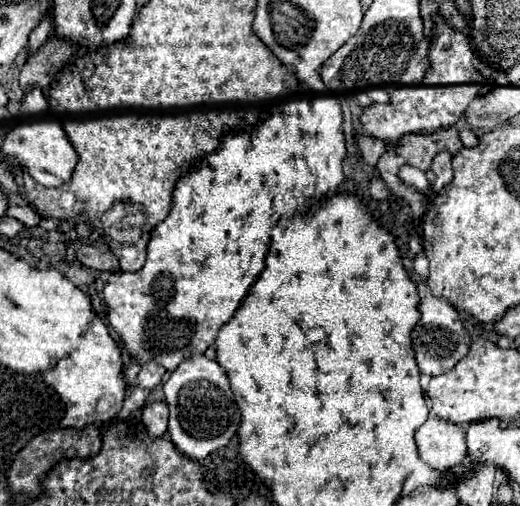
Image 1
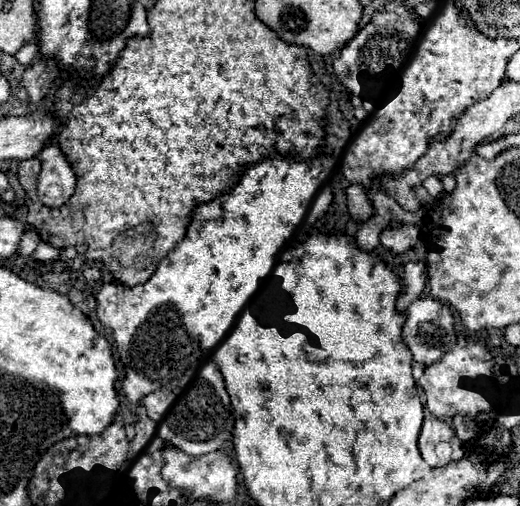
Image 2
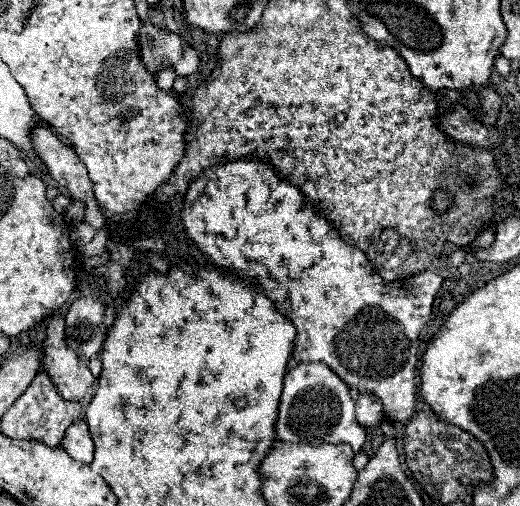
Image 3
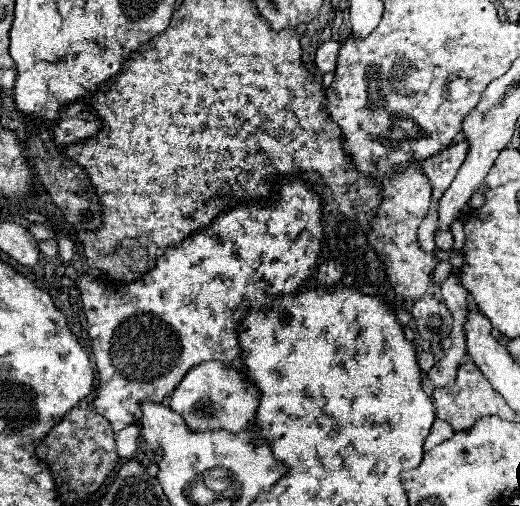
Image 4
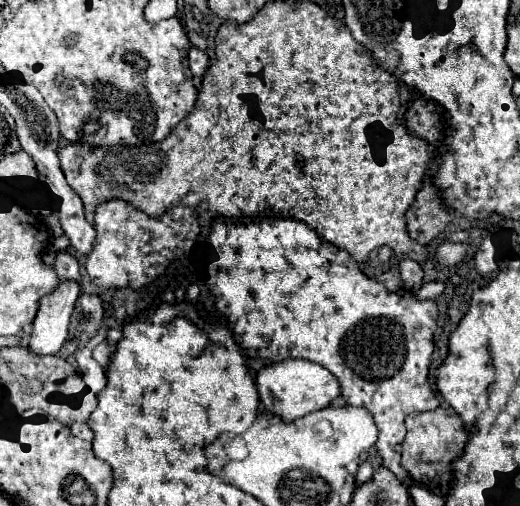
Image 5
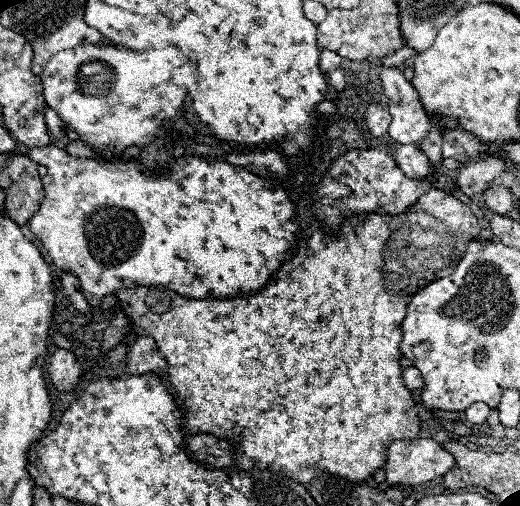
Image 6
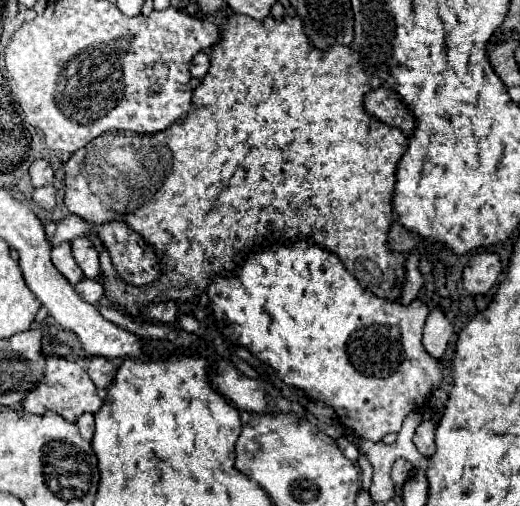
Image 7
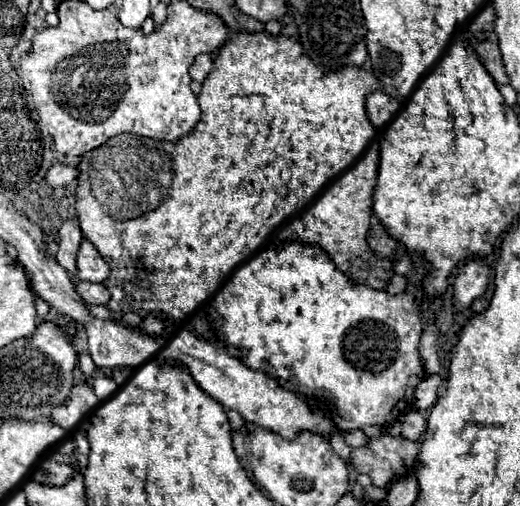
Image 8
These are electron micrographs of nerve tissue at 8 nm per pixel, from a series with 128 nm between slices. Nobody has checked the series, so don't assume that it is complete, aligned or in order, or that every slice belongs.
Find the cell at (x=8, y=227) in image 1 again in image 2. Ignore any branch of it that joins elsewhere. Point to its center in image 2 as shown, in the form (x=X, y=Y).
(x=29, y=241)

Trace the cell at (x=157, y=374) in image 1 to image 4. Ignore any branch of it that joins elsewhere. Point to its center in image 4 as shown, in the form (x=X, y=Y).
(x=184, y=455)

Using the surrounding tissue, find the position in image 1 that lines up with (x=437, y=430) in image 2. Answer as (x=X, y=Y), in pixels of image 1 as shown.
(x=443, y=426)

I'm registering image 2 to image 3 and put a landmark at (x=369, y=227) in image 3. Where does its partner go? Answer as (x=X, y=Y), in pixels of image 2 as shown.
(x=159, y=233)

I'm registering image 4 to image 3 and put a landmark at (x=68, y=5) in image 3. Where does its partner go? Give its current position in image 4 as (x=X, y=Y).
(x=451, y=5)

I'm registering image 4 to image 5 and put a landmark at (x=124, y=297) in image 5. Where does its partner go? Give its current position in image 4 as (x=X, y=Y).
(x=395, y=297)

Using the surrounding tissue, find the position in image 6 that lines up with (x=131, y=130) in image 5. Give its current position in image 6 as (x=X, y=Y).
(x=435, y=286)

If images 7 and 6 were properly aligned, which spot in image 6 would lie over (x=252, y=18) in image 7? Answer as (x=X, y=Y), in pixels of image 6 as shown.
(x=394, y=446)

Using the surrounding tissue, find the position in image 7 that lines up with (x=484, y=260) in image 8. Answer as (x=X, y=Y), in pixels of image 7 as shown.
(x=489, y=265)

